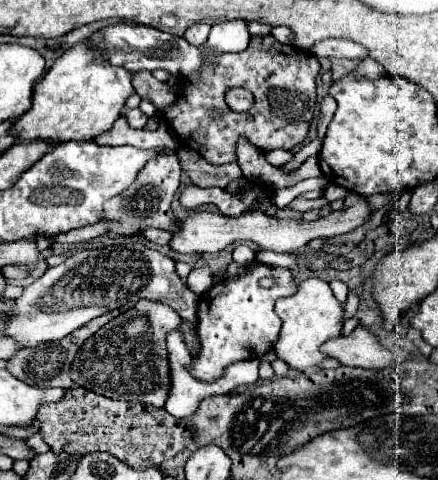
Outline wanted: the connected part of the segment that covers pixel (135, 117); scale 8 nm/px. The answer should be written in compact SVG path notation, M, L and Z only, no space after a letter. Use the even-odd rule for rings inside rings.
M133 108L133 110L127 110L127 122L129 122L129 126L133 126L133 128L145 128L145 124L147 124L147 120L149 120L149 116L145 116L139 108Z

